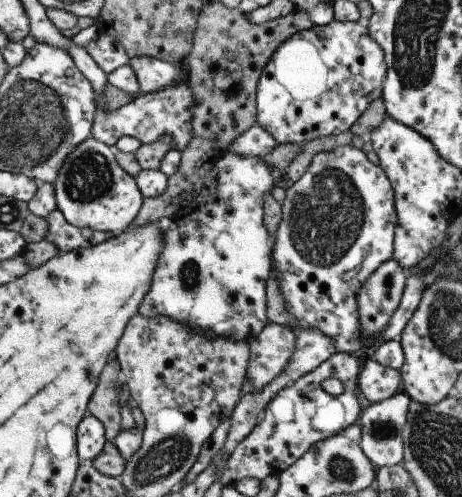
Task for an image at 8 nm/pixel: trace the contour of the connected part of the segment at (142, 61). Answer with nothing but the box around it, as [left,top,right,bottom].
[129,57,186,93]

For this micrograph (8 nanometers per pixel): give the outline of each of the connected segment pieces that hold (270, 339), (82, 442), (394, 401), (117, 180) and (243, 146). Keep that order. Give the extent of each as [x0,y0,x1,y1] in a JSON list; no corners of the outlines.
[[247,322,297,391],[76,414,107,462],[358,390,410,468],[53,136,143,235],[226,124,278,157]]

